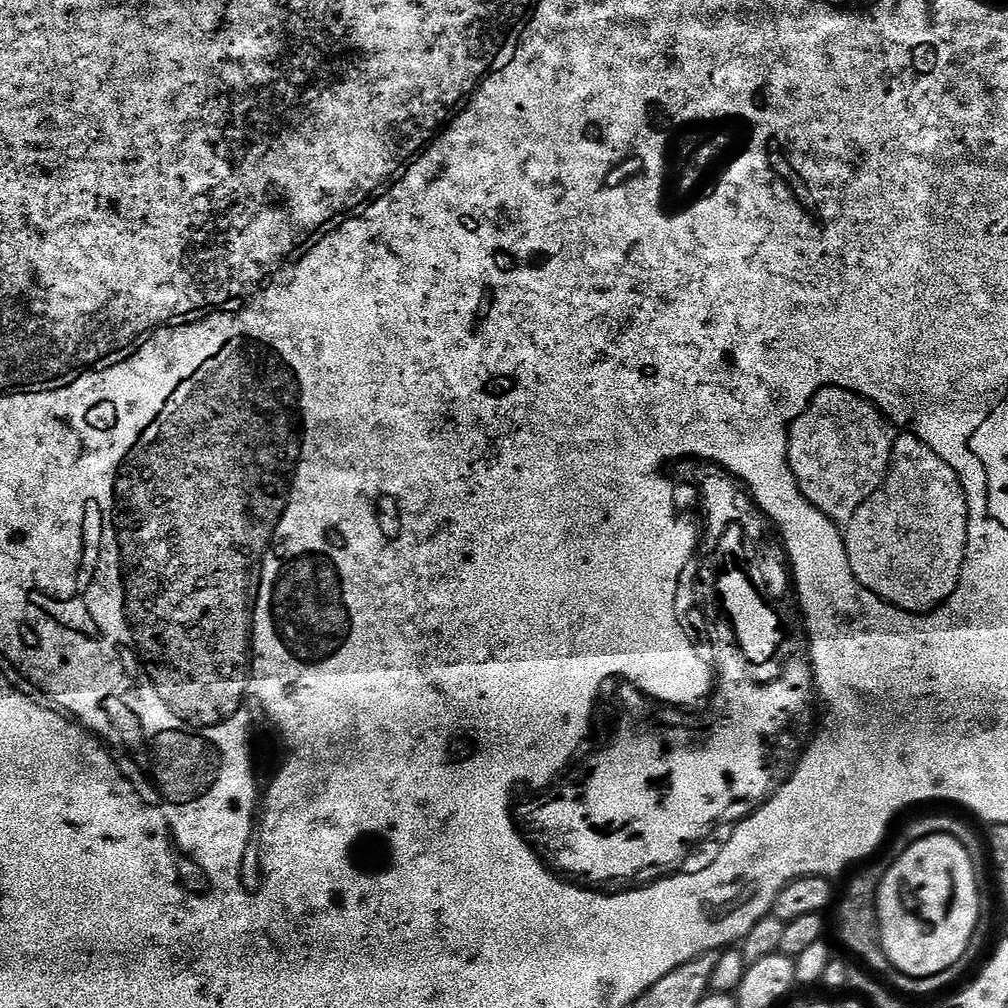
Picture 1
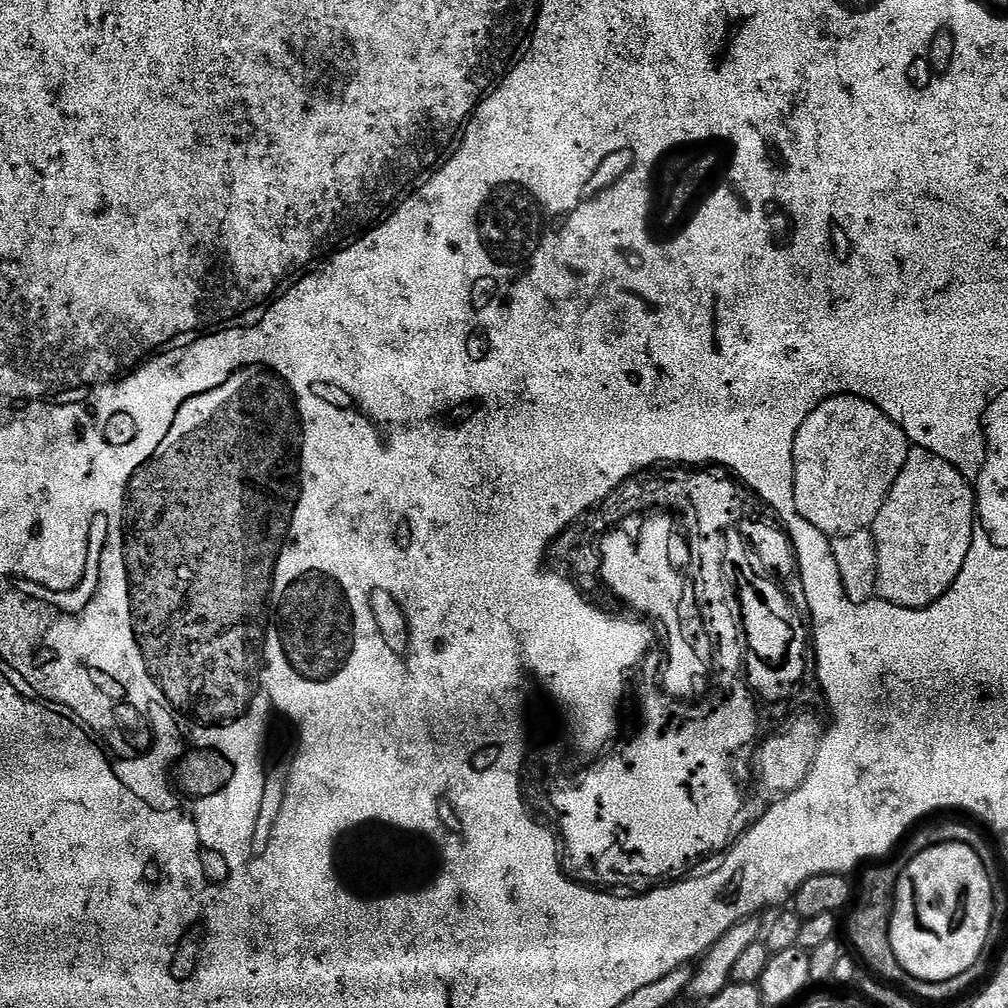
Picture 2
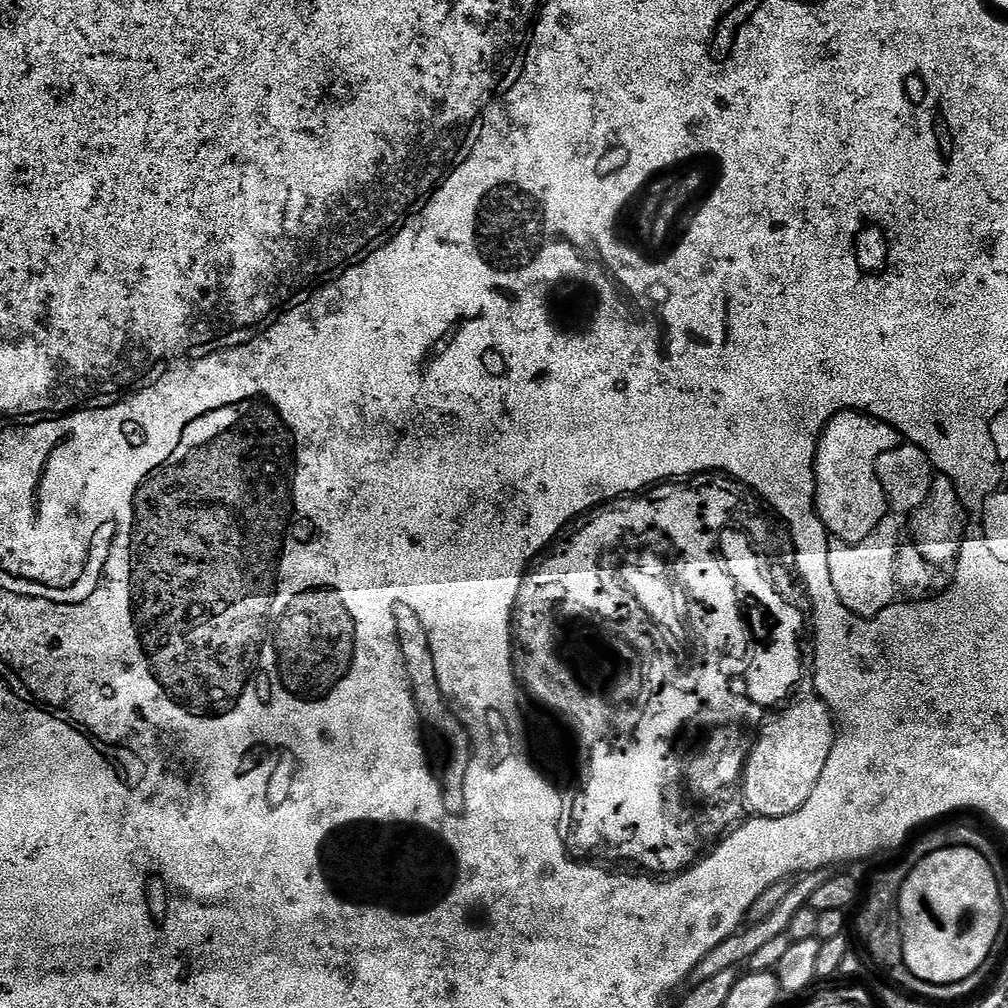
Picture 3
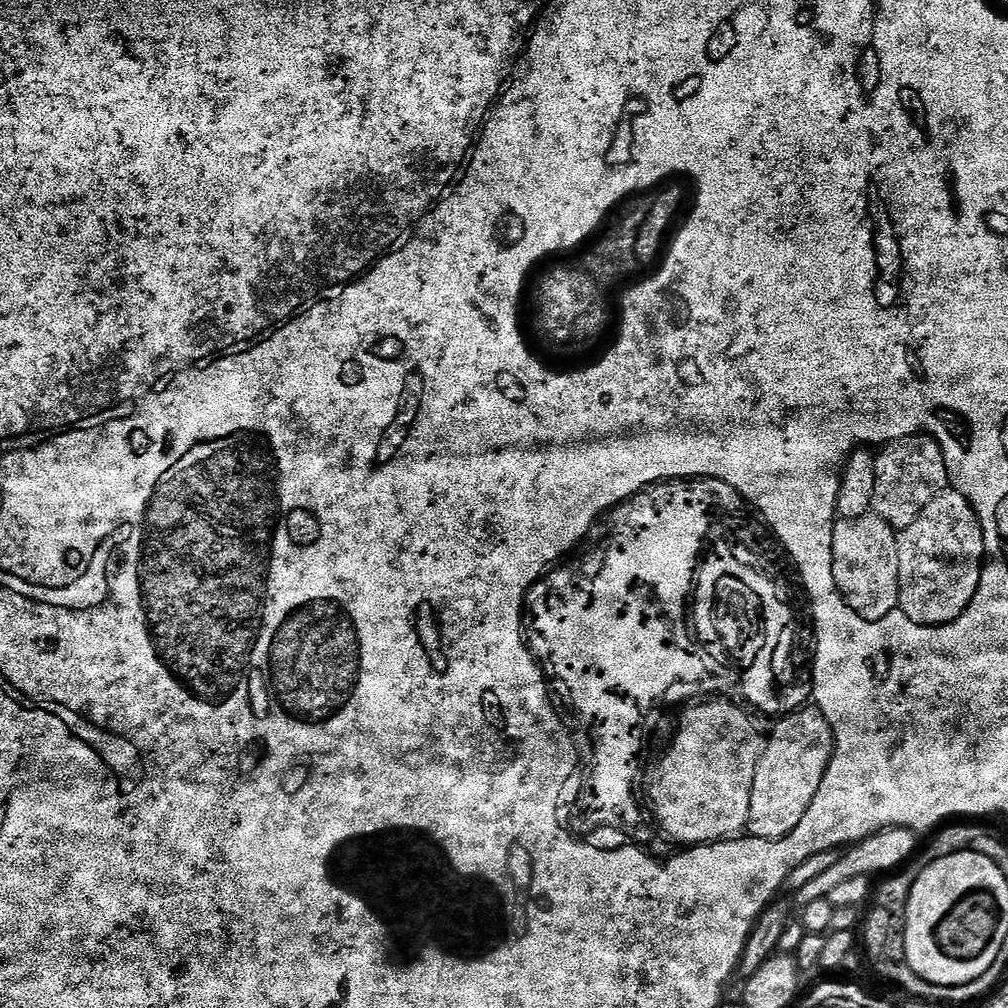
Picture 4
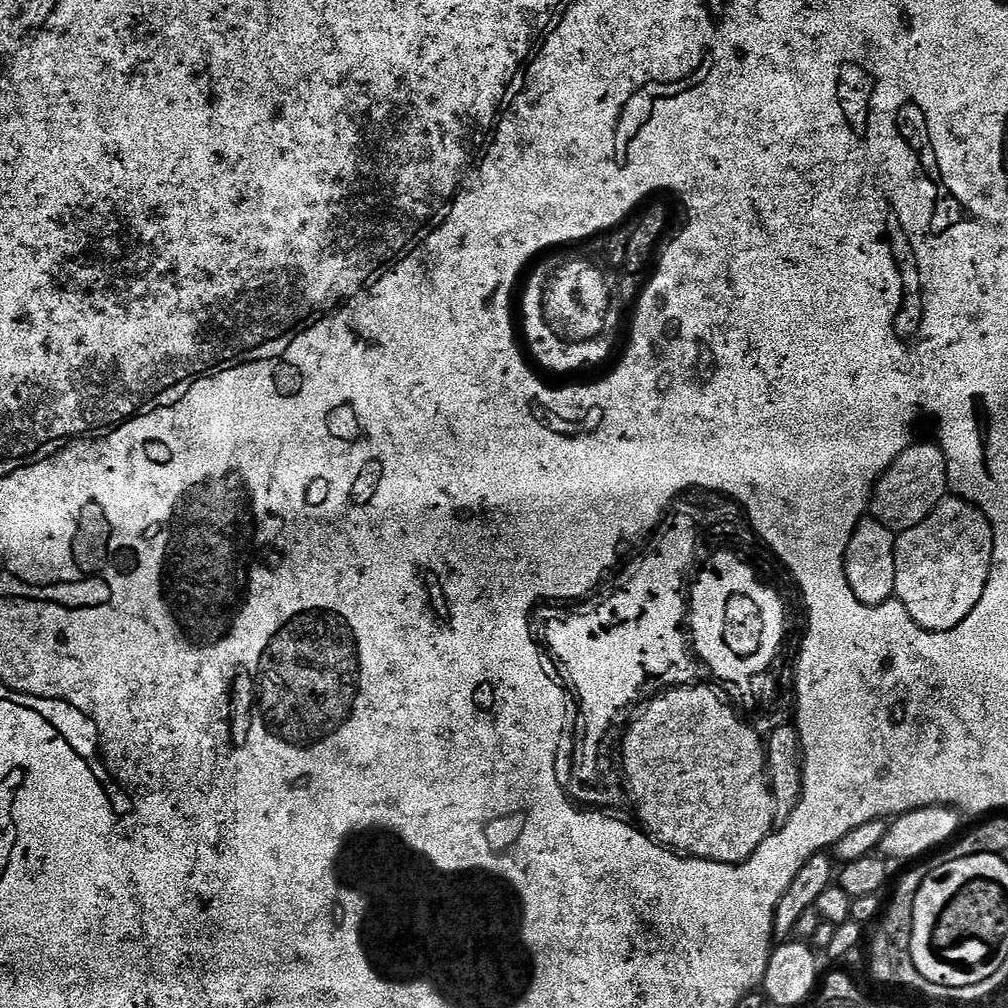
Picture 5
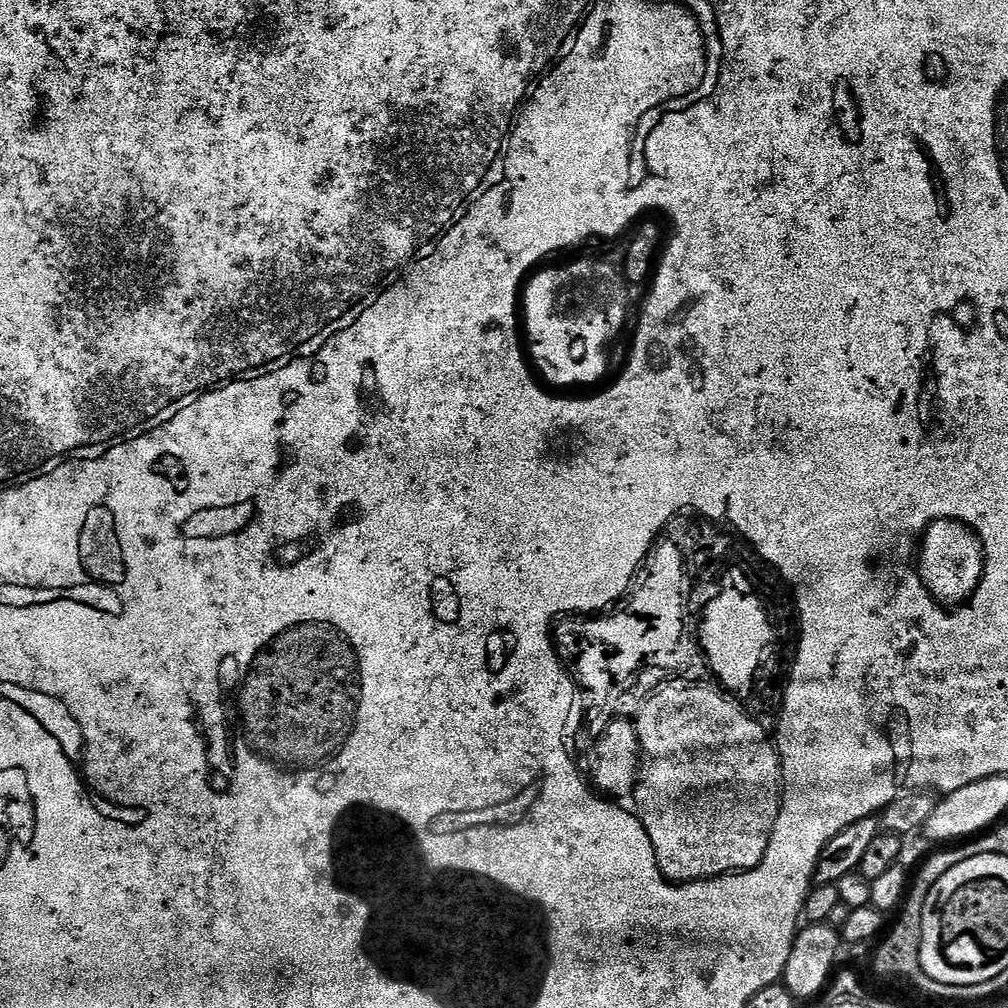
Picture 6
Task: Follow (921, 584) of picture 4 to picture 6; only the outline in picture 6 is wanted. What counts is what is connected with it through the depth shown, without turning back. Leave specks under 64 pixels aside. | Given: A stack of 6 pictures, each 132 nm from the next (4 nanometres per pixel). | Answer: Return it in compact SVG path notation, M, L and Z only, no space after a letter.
M936 520L918 544L918 571L926 590L938 603L959 606L972 599L984 577L984 547L971 528L956 520Z

